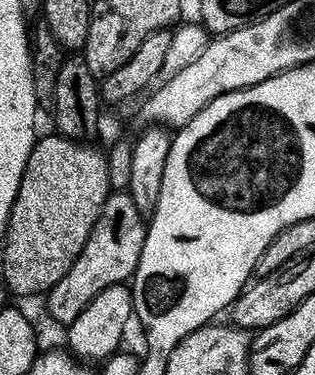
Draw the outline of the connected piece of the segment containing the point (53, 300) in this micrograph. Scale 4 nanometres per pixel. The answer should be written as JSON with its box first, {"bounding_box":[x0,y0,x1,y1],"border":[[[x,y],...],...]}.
{"bounding_box":[43,190,146,325],"border":[[[128,190],[113,191],[108,195],[99,213],[99,221],[95,221],[95,229],[91,229],[87,245],[79,257],[75,257],[75,265],[71,265],[71,269],[67,269],[67,273],[63,273],[63,277],[59,277],[57,284],[44,296],[43,302],[50,317],[62,325],[71,324],[79,313],[83,313],[83,309],[87,309],[95,293],[103,293],[107,285],[132,280],[143,253],[146,230],[146,216],[135,209],[135,201],[129,196]]]}

